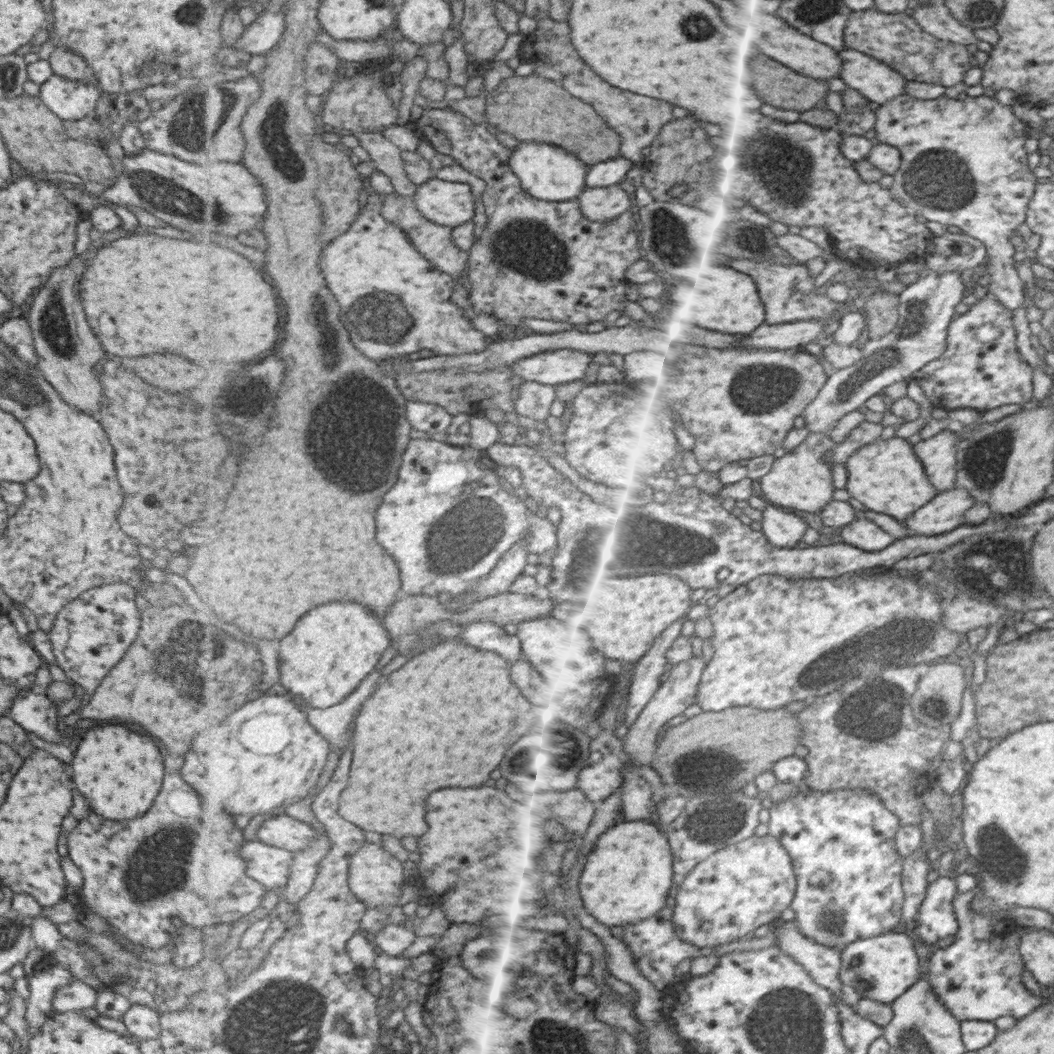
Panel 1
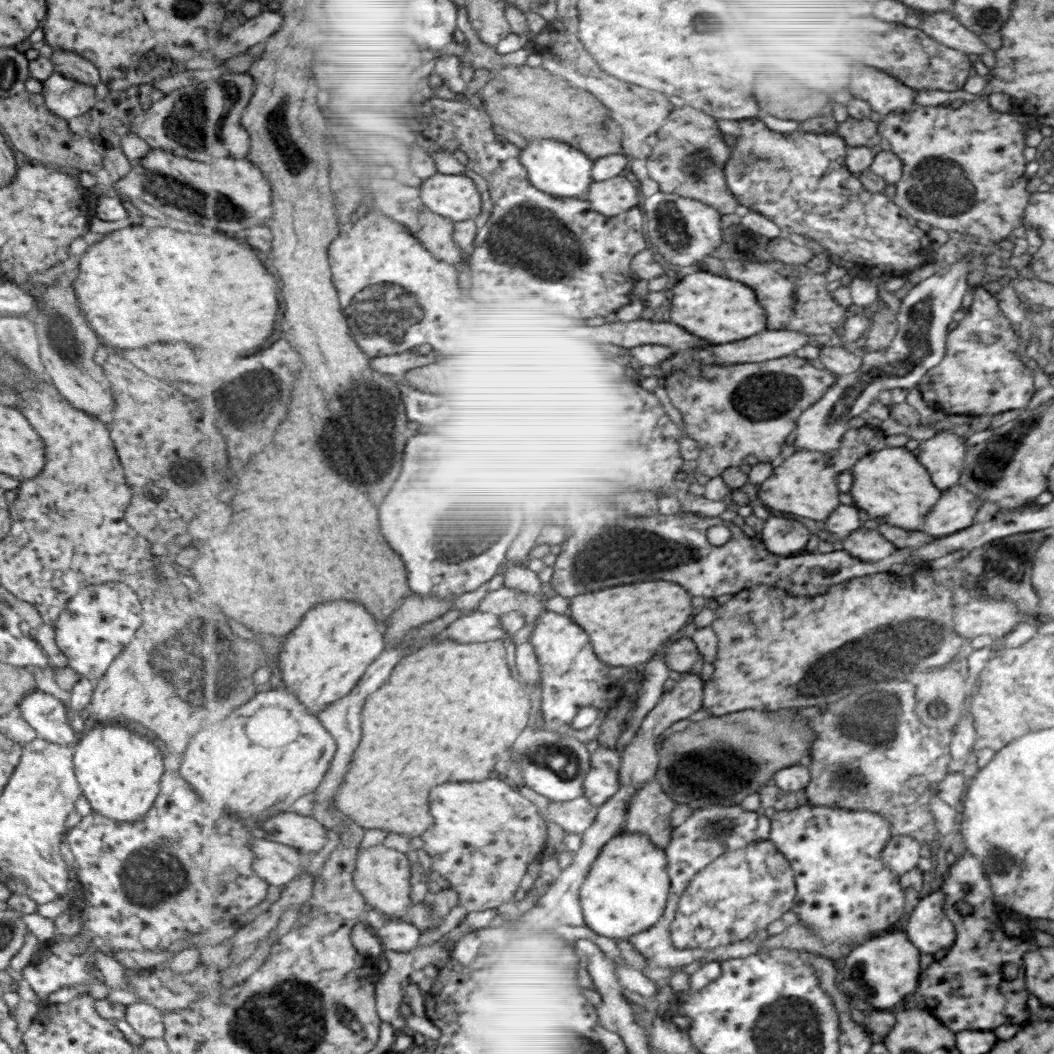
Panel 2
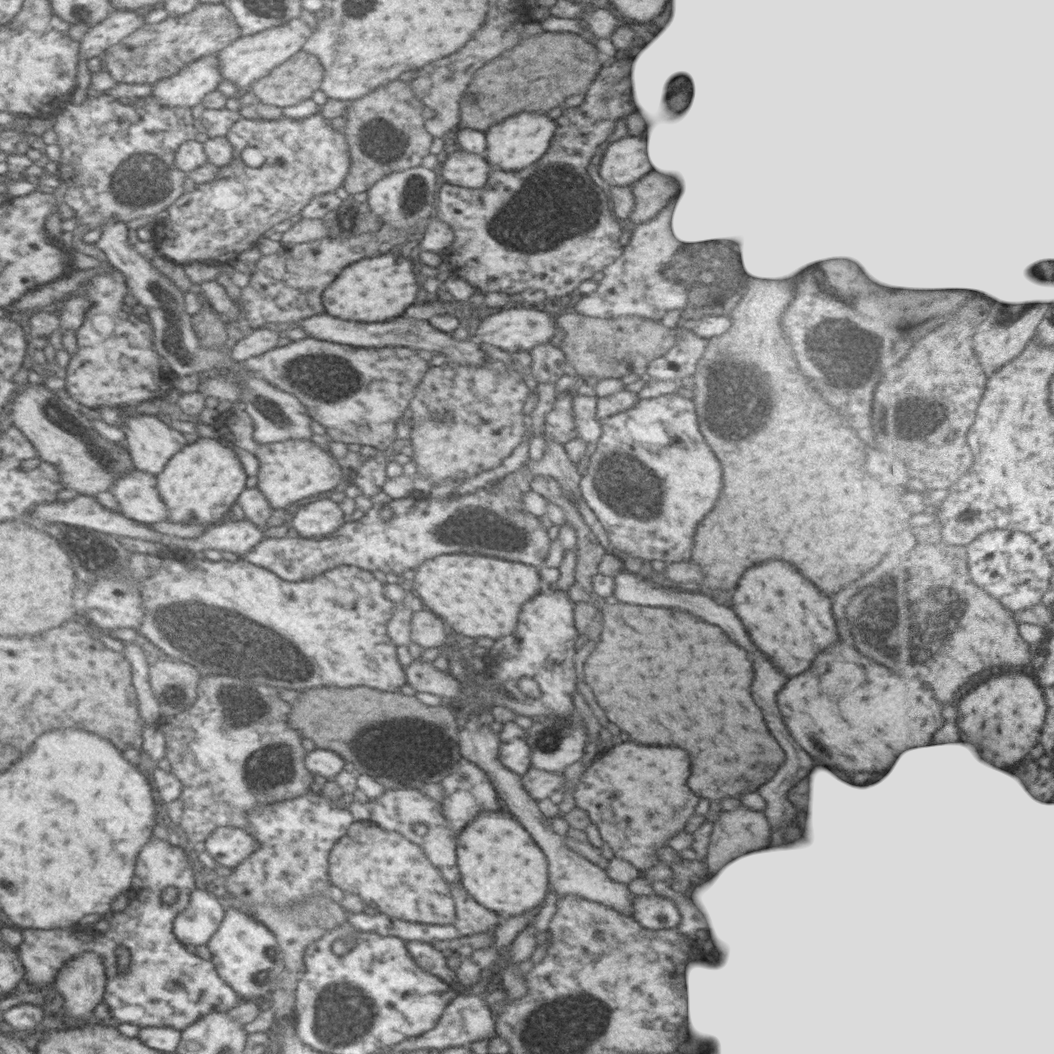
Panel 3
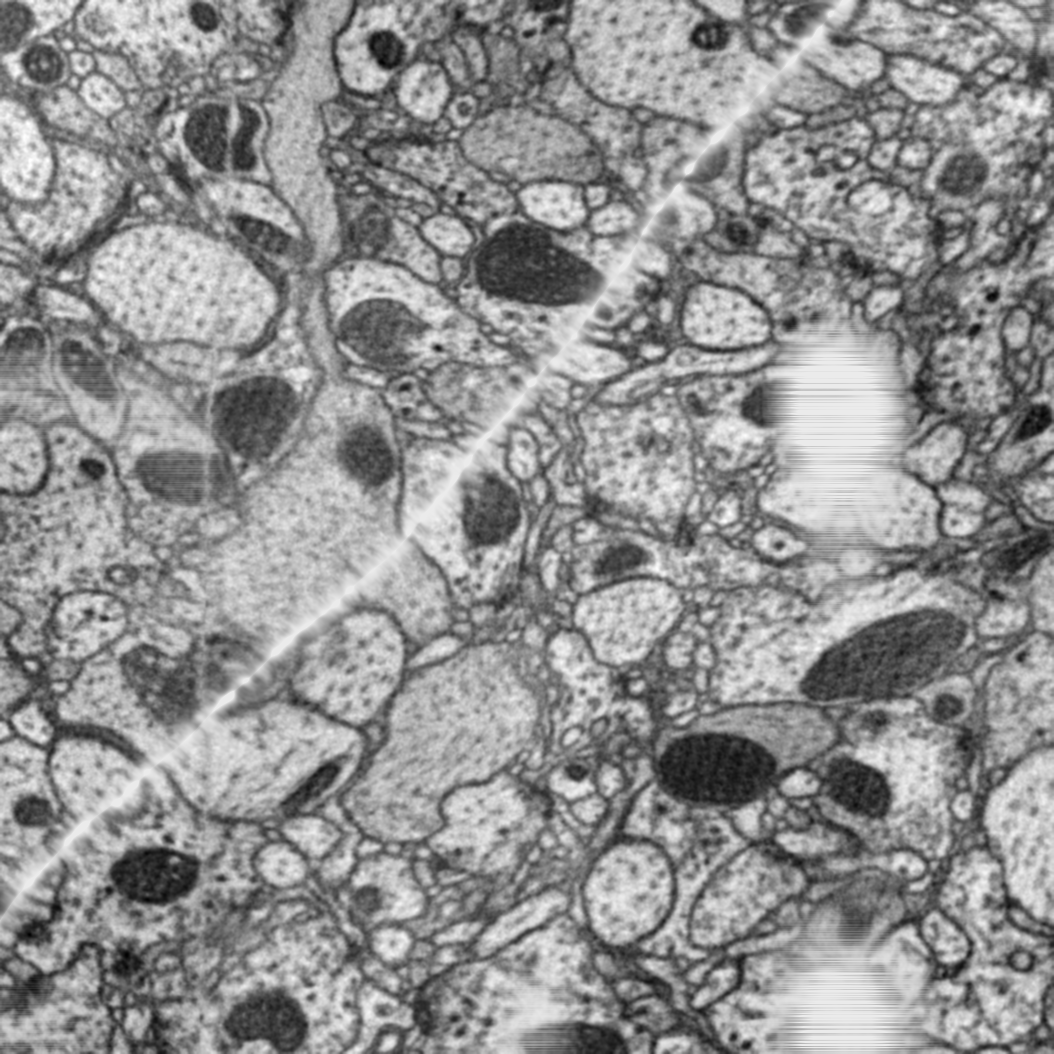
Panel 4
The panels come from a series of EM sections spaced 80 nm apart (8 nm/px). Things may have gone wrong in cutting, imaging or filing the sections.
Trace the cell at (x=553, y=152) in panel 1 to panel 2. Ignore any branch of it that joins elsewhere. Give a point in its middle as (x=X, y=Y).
(x=555, y=168)

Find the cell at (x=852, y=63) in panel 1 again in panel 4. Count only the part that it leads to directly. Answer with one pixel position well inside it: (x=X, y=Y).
(x=926, y=84)

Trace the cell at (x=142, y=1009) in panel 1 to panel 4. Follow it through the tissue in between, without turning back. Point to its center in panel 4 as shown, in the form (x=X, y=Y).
(x=136, y=1020)

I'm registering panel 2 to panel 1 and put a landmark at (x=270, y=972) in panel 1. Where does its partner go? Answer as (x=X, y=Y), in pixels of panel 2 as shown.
(x=272, y=965)

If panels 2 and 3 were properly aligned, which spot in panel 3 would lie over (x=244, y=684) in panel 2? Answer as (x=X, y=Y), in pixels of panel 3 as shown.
(x=869, y=633)

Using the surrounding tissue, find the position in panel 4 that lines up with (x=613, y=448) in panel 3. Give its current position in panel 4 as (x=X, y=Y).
(x=499, y=478)

